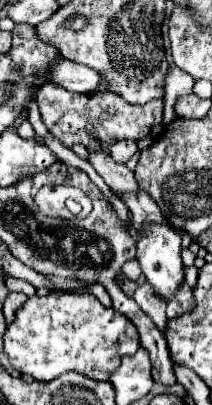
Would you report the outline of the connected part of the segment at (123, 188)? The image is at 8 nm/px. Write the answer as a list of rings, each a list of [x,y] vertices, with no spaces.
[[[89,151],[89,163],[105,179],[105,183],[113,191],[117,191],[119,195],[137,193],[139,191],[139,185],[135,181],[133,171],[129,171],[125,165],[115,163],[111,157],[107,157],[107,155],[91,155],[91,151]]]

